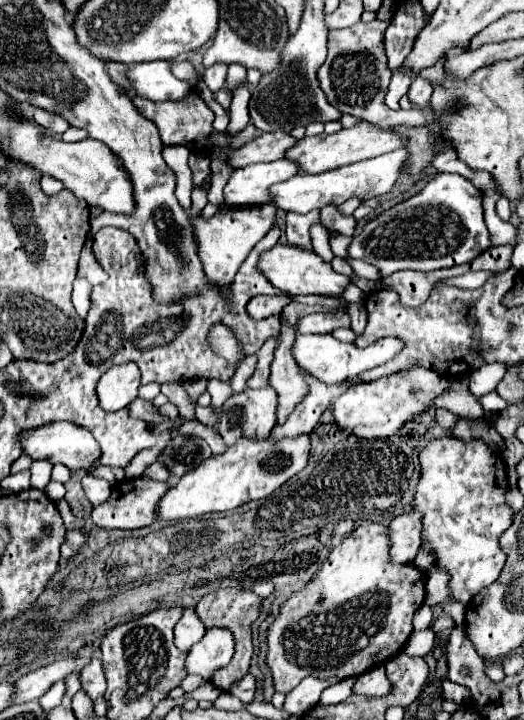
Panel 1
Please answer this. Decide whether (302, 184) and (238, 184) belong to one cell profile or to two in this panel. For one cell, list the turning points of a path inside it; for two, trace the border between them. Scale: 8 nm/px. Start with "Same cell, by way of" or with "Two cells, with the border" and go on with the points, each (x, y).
Two cells, with the border (272, 204), (274, 202), (272, 186), (288, 181), (297, 175), (302, 175), (302, 173)

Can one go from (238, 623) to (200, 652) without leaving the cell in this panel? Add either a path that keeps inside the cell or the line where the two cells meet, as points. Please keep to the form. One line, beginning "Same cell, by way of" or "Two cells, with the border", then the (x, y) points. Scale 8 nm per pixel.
Two cells, with the border (207, 628), (224, 627), (225, 629), (230, 629), (233, 632), (236, 643), (235, 654), (233, 655), (230, 665), (227, 665), (227, 667)

